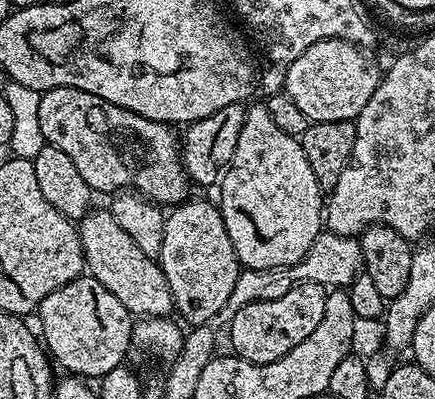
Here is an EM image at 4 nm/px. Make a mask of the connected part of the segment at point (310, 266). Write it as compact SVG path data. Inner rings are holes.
M331 235L328 243L324 245L322 238L313 241L309 253L299 263L292 267L274 267L273 269L243 269L237 277L237 285L233 285L233 293L229 293L229 301L221 305L221 309L215 314L214 326L226 328L233 321L237 309L245 309L245 305L257 301L277 301L281 292L293 287L297 283L323 283L331 289L350 288L351 282L358 275L364 274L363 254L358 238L354 235ZM323 259L327 262L327 279L323 277Z

